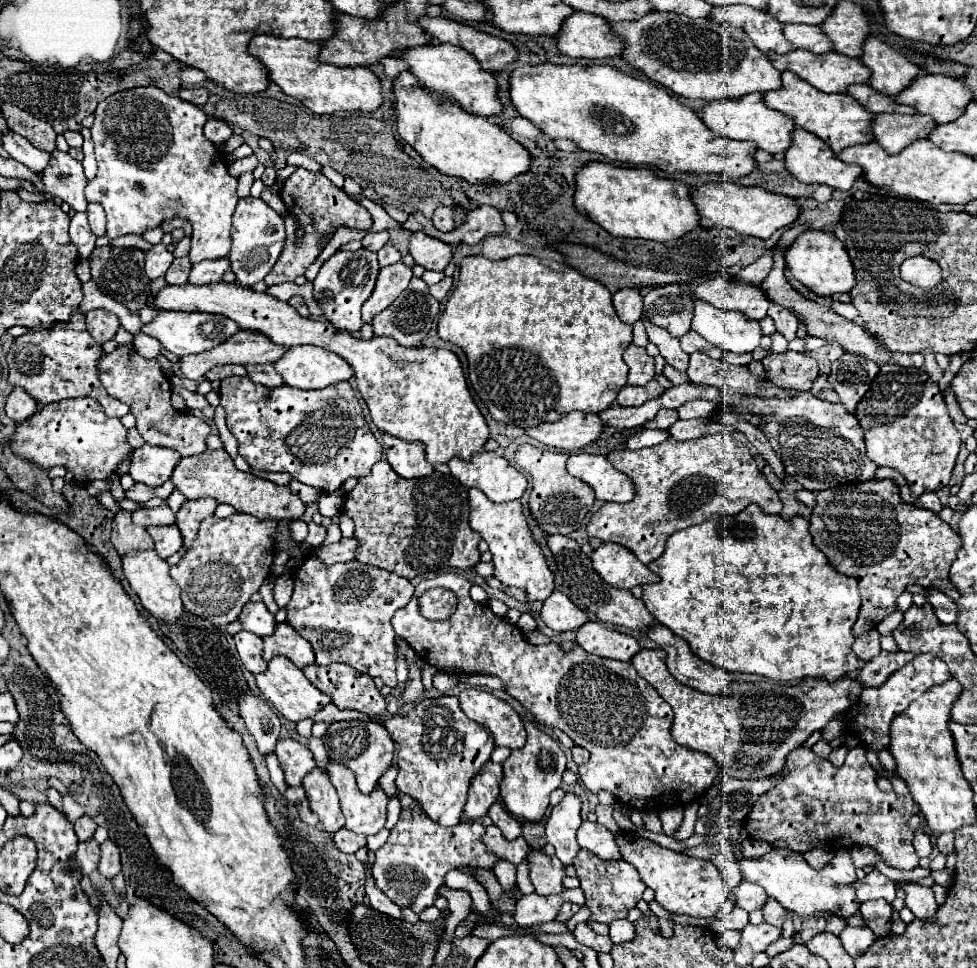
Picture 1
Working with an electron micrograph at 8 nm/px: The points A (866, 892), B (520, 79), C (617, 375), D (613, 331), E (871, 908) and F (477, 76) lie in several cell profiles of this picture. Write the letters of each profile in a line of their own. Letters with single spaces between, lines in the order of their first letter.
A
B
C D
E
F

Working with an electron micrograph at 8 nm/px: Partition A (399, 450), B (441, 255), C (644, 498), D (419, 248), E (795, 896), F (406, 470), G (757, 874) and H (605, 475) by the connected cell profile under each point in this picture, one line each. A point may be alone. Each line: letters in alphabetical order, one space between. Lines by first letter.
A F
B D
C
E G
H

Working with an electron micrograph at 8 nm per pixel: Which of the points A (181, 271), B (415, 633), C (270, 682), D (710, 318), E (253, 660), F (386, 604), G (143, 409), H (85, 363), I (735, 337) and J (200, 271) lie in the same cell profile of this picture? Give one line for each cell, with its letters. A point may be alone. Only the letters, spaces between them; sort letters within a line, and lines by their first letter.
A
B
C
D I
E
F
G
H
J

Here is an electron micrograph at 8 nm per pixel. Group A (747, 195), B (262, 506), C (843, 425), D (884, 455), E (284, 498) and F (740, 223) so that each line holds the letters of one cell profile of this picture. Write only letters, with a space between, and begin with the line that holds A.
A F
B E
C
D

